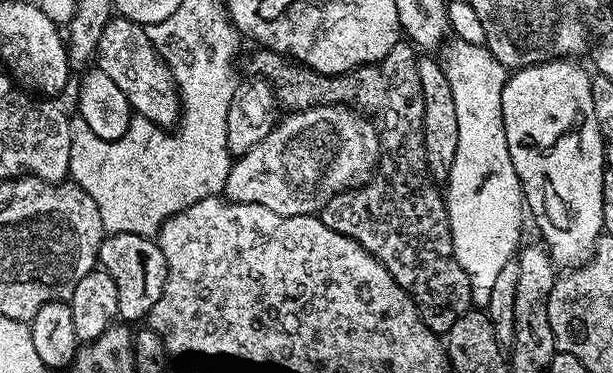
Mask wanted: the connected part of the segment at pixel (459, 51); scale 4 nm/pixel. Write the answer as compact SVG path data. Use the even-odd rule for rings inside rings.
M452 38L441 47L441 66L445 77L449 77L449 89L453 89L453 102L457 108L458 140L457 153L445 180L445 202L447 220L451 226L451 240L457 261L469 277L471 301L476 308L486 309L489 297L493 297L493 285L507 262L516 258L523 235L525 200L523 185L513 169L509 157L509 141L505 141L505 125L501 117L501 93L507 84L509 71L498 63L496 56L486 46L469 45Z

